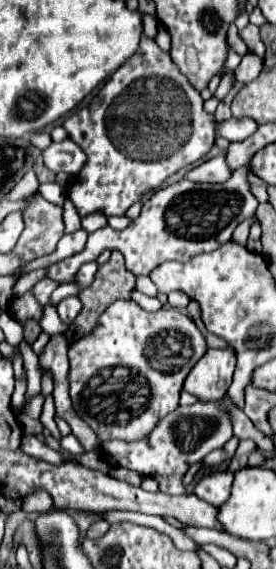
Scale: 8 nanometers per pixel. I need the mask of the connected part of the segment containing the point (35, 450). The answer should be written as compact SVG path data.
M28 433L22 435L22 451L26 455L32 455L32 457L42 459L42 461L48 461L48 463L56 463L56 465L62 463L60 461L60 453L56 453L54 449L50 449L44 443L40 443L34 435L28 435Z

